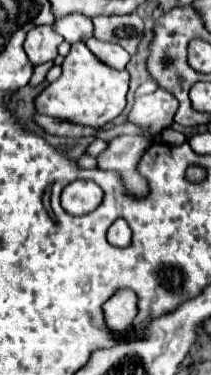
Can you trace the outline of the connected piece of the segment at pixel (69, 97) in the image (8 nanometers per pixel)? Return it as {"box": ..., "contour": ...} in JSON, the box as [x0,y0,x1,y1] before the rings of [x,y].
{"box":[34,42,128,128],"contour":[[[76,42],[72,44],[70,54],[64,58],[62,62],[62,76],[48,84],[36,98],[34,98],[34,106],[38,114],[46,114],[50,118],[60,118],[72,124],[82,124],[82,126],[92,126],[92,128],[102,128],[106,122],[114,120],[126,106],[126,92],[128,92],[128,72],[126,70],[114,70],[102,62],[98,62],[98,58],[94,58],[94,54],[90,54],[90,50],[86,48],[84,42]]]}

